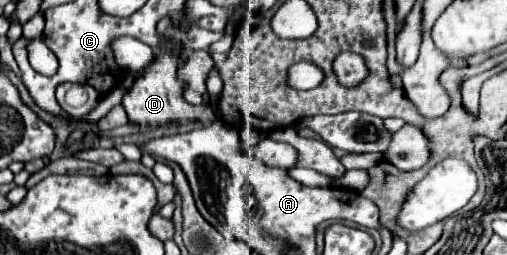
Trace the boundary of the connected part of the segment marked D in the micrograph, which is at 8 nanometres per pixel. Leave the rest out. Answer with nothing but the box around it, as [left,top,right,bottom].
[123,52,221,126]

